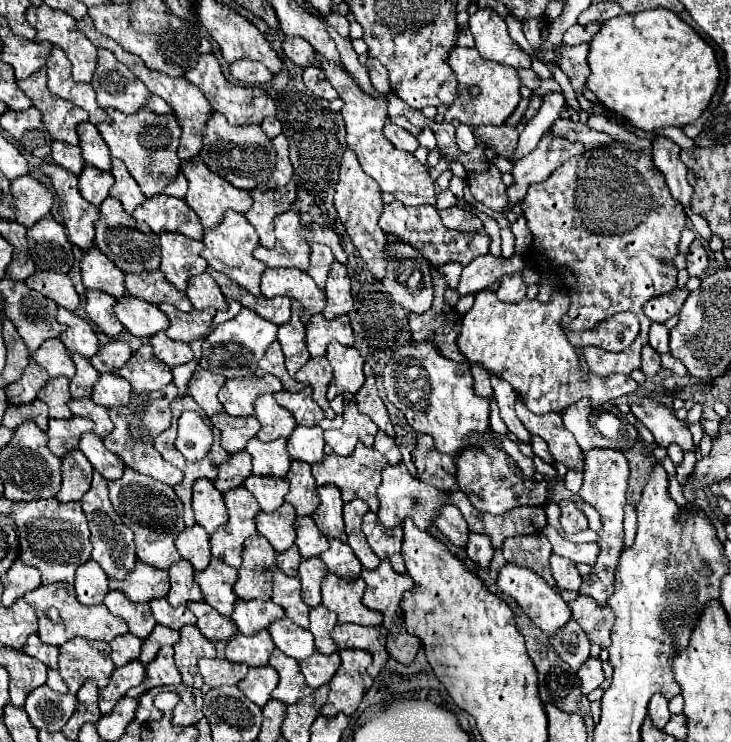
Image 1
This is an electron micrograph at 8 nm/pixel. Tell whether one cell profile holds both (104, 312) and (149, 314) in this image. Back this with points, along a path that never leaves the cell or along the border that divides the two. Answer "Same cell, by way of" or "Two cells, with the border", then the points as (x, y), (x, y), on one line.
Two cells, with the border (117, 300), (116, 306), (114, 307), (114, 313), (115, 316), (118, 318), (118, 321), (122, 322), (123, 328), (126, 328), (127, 331)

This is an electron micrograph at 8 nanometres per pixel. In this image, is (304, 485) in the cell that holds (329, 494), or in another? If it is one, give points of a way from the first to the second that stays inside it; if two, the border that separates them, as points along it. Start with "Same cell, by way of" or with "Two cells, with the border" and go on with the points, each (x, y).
Two cells, with the border (312, 516), (314, 514), (314, 511), (318, 509), (319, 505), (319, 495), (317, 492), (317, 486)

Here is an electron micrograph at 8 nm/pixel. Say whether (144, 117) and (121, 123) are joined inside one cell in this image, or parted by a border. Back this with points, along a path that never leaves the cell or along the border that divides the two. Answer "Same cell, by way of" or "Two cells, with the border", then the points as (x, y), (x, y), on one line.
Same cell, by way of (132, 124)

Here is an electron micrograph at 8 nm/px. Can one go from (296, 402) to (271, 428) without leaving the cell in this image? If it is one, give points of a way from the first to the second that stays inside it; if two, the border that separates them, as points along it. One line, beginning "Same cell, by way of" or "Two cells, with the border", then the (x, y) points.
Two cells, with the border (273, 394), (276, 403), (278, 403), (278, 405), (281, 405), (283, 408), (288, 409), (288, 411), (292, 413), (295, 422), (298, 422), (298, 425)

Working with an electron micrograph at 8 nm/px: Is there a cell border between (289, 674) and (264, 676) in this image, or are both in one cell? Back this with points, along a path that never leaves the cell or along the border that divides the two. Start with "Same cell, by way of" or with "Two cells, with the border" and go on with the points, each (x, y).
Two cells, with the border (269, 664), (278, 672), (279, 675), (279, 683), (278, 685), (276, 685), (274, 691), (272, 691), (271, 698)

